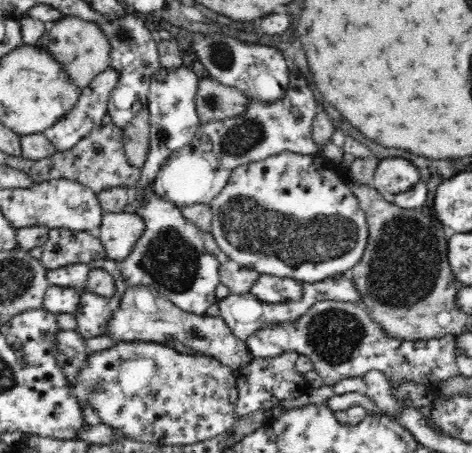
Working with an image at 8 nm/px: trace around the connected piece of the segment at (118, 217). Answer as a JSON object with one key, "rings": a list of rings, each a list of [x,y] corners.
{"rings":[[[125,210],[120,213],[104,213],[96,234],[105,246],[107,258],[111,261],[120,261],[132,252],[142,232],[142,217]]]}

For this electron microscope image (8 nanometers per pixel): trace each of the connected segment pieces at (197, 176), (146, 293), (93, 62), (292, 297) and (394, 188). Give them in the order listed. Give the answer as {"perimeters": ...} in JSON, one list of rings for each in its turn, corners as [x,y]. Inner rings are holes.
{"perimeters":[[[[290,66],[289,69],[289,84],[285,88],[284,97],[264,103],[248,98],[248,106],[242,114],[201,124],[185,150],[173,153],[166,164],[160,167],[151,190],[179,207],[209,204],[220,194],[230,175],[240,166],[262,161],[285,151],[315,154],[318,145],[312,138],[311,126],[318,104],[306,78],[296,68],[292,70]]],[[[135,286],[128,288],[128,292],[122,296],[122,303],[109,320],[109,336],[116,340],[132,342],[162,344],[164,340],[178,340],[189,346],[196,353],[202,353],[214,357],[232,371],[240,372],[254,358],[244,340],[234,336],[231,328],[219,316],[207,314],[197,315],[184,312],[170,303],[158,290],[148,286]]],[[[65,16],[49,25],[48,53],[63,64],[64,70],[78,89],[87,88],[98,74],[111,66],[111,42],[98,23],[82,20],[78,16]]],[[[260,275],[252,282],[249,293],[261,302],[284,303],[301,300],[302,290],[302,282],[293,278]]],[[[404,158],[382,159],[374,173],[376,190],[388,197],[410,190],[418,180],[418,168]]]]}

